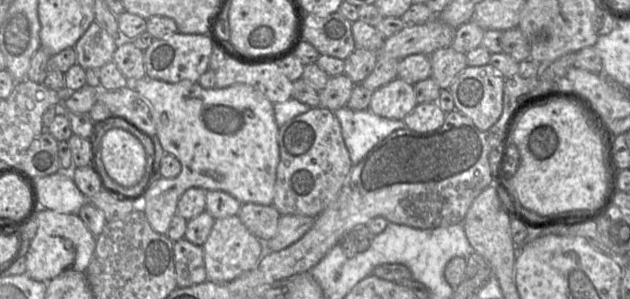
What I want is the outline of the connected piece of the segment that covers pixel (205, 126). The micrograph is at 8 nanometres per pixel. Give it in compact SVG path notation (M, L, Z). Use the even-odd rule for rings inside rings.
M147 75L138 80L128 80L127 87L132 88L143 96L151 105L151 115L154 120L156 135L165 153L175 156L181 164L181 172L178 176L167 179L158 176L155 180L148 180L148 192L142 203L142 210L152 227L159 234L167 234L172 218L177 214L177 205L180 197L185 191L192 187L198 187L207 191L225 191L235 197L241 204L255 203L261 205L273 205L274 188L276 182L277 166L280 160L278 132L279 127L274 117L274 104L258 89L248 84L234 84L225 88L205 89L198 82L180 81L178 83L168 83L148 77Z

